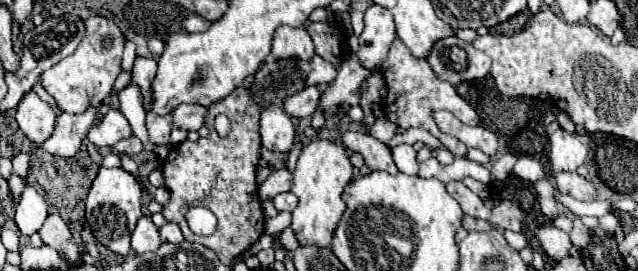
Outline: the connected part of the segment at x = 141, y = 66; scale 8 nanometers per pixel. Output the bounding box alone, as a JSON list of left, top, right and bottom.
[132,58,156,92]

